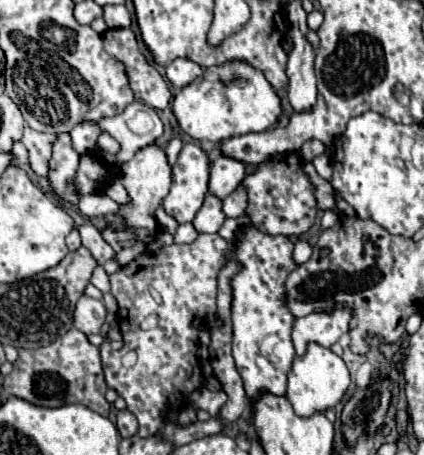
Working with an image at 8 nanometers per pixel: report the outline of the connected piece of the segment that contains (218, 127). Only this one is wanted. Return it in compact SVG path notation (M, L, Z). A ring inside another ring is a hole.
M242 61L208 67L204 69L200 81L204 81L202 85L206 91L198 91L200 87L196 87L196 81L186 87L186 99L190 105L180 105L180 89L174 93L172 99L172 109L180 127L196 141L220 143L236 135L266 131L278 121L282 113L280 97L264 79L264 75Z

